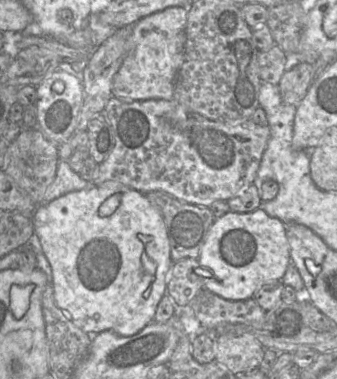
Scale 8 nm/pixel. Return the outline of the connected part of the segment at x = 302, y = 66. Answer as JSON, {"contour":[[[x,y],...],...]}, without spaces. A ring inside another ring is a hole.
{"contour":[[[291,63],[278,83],[282,100],[298,106],[314,82],[314,66],[311,63]]]}

